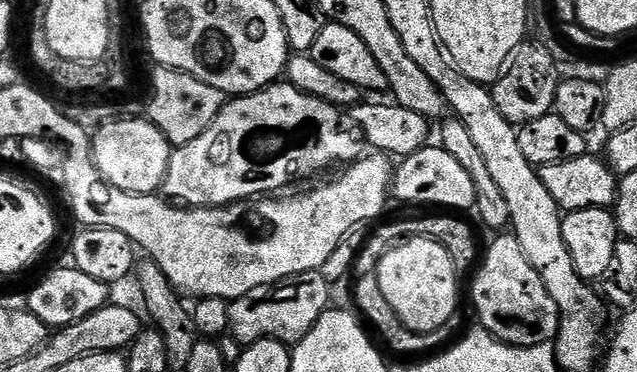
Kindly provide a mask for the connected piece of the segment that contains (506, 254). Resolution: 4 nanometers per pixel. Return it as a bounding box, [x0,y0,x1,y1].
[473,235,561,347]

